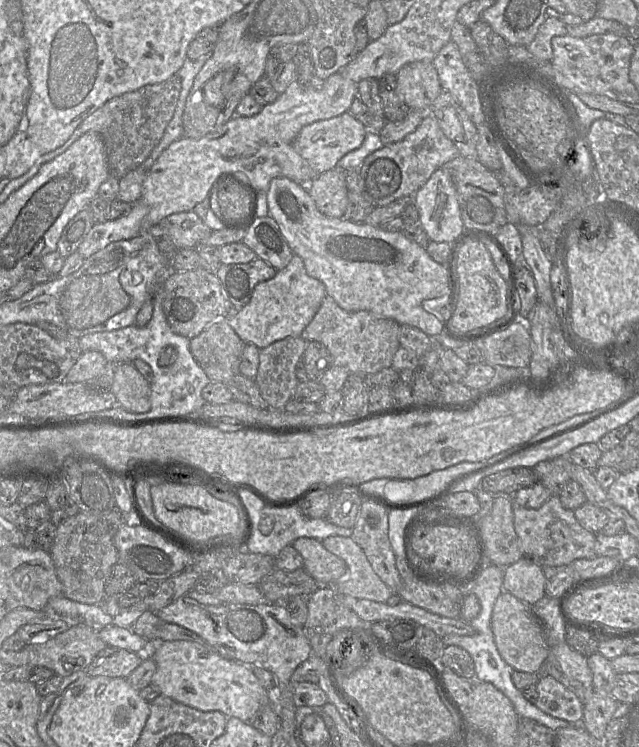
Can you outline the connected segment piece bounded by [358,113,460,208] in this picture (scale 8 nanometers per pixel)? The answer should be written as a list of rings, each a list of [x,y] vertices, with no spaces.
[[[424,113],[416,130],[402,140],[387,144],[365,158],[358,167],[360,191],[374,208],[387,206],[399,198],[413,197],[438,168],[459,155],[456,146],[441,130],[437,118]]]

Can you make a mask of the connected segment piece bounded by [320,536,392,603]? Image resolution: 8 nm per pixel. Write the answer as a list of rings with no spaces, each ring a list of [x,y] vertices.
[[[330,536],[322,541],[322,545],[332,554],[343,559],[347,564],[348,571],[333,585],[320,585],[320,586],[332,586],[337,593],[343,593],[350,595],[358,599],[366,599],[375,602],[386,603],[389,597],[392,595],[389,587],[380,579],[380,577],[373,570],[370,562],[368,561],[362,548],[353,540],[352,537],[343,537],[343,536]]]

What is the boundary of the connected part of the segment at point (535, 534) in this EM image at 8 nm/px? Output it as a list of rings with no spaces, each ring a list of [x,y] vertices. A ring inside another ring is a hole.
[[[551,495],[537,509],[527,509],[513,503],[514,529],[518,536],[523,557],[540,566],[562,566],[575,560],[597,556],[595,551],[596,534],[582,527],[574,510],[562,506],[559,495]]]

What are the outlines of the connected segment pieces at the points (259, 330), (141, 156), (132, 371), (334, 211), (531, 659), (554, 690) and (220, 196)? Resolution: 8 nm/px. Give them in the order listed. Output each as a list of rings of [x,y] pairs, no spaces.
[[[293,254],[284,269],[277,271],[272,279],[255,286],[250,301],[243,308],[232,308],[228,323],[245,344],[251,343],[263,349],[286,337],[300,337],[326,295],[325,285],[309,276],[302,258]]]
[[[175,74],[161,83],[145,85],[113,97],[84,119],[79,131],[81,134],[95,131],[101,135],[107,152],[110,175],[121,179],[146,160],[162,139],[174,115],[181,88],[182,80]]]
[[[121,362],[114,366],[111,391],[117,399],[117,405],[127,411],[144,413],[151,407],[150,383],[132,363]]]
[[[334,168],[319,174],[306,187],[318,210],[332,218],[343,218],[347,204],[346,171]]]
[[[503,590],[492,611],[491,629],[498,652],[514,670],[537,673],[549,654],[543,625],[532,607]]]
[[[551,675],[540,677],[536,684],[538,698],[535,706],[544,713],[565,720],[570,725],[580,725],[583,704],[579,698]]]
[[[222,174],[210,192],[211,209],[221,218],[235,223],[245,221],[251,214],[252,192],[234,177]]]

